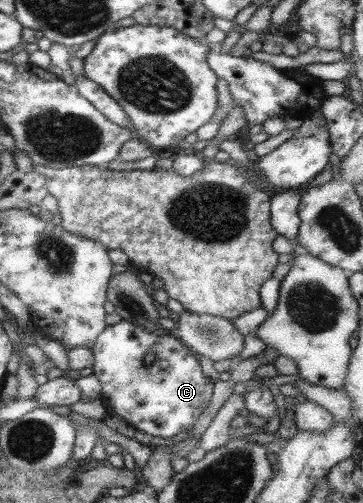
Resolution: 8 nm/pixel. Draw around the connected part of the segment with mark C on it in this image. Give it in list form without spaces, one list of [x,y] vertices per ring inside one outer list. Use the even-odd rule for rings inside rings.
[[[120,319],[118,323],[107,325],[90,347],[93,354],[93,367],[89,371],[101,385],[100,400],[106,413],[118,415],[128,425],[146,435],[168,439],[178,435],[180,431],[192,425],[198,415],[210,401],[213,384],[208,381],[198,364],[198,359],[176,336],[172,334],[154,335],[144,331],[130,321]],[[146,352],[154,352],[154,359],[150,363],[144,361]]]

